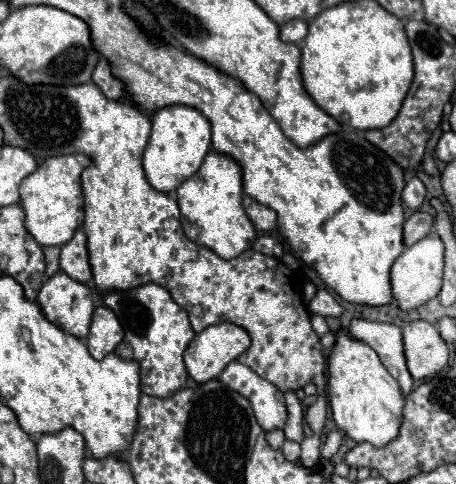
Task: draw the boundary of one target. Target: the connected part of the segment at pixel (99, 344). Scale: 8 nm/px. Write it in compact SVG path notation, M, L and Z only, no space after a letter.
M98 306L92 316L90 334L86 338L86 346L90 354L96 360L102 360L106 354L114 352L114 348L122 342L122 338L124 338L124 330L118 318L114 316L114 312L106 306Z

